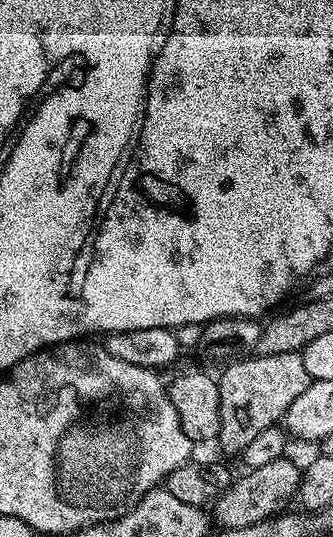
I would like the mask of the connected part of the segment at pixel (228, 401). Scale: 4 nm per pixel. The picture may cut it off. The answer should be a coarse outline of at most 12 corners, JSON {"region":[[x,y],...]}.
{"region":[[296,351],[235,359],[217,380],[234,453],[312,382]]}

